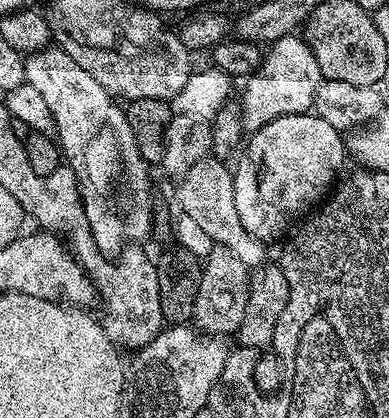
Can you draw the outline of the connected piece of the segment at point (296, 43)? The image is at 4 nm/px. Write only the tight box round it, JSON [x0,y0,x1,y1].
[239,35,322,131]

